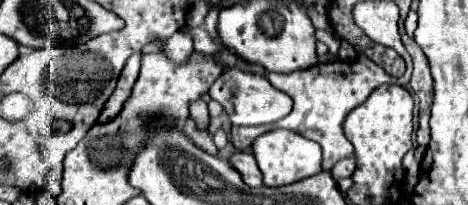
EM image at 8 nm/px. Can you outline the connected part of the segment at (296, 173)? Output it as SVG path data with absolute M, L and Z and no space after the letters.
M272 129L252 143L252 153L258 161L258 167L264 177L266 187L280 187L290 185L300 179L306 179L310 175L320 173L320 161L322 161L322 149L316 145L316 141L310 141L306 137L300 137L298 133L286 131L286 129Z

